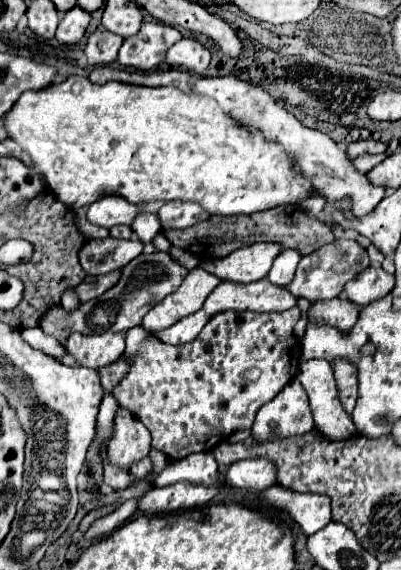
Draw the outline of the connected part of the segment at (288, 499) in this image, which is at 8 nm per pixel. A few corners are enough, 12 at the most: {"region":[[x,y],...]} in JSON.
{"region":[[275,484],[257,494],[315,534],[331,520],[323,494],[297,494]]}

